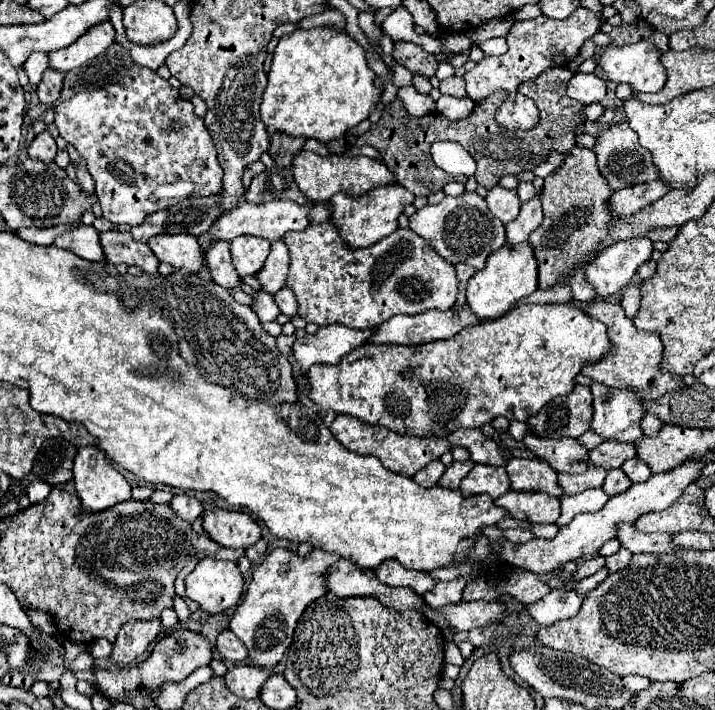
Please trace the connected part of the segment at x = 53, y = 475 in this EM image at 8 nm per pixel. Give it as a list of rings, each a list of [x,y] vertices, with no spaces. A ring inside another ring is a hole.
[[[47,440],[37,452],[33,472],[37,478],[49,484],[61,484],[73,478],[73,458],[77,446],[67,440]]]

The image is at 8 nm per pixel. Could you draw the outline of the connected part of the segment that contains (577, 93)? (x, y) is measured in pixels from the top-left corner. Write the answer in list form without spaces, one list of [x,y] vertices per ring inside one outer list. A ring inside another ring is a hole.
[[[577,72],[569,84],[567,84],[569,98],[577,100],[583,106],[589,106],[593,102],[601,102],[605,98],[605,82],[597,74],[585,74]]]

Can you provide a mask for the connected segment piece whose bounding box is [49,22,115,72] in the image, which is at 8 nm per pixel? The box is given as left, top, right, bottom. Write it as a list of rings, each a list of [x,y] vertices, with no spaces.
[[[109,22],[91,26],[83,36],[79,36],[71,46],[55,50],[49,54],[49,68],[59,72],[69,72],[77,66],[83,66],[87,60],[99,56],[109,44],[113,44],[115,30]]]

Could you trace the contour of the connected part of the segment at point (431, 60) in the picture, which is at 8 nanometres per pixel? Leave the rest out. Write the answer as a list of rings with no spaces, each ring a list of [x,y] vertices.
[[[411,42],[395,44],[395,54],[393,56],[399,64],[403,64],[405,68],[409,68],[415,74],[423,74],[423,76],[429,78],[437,72],[439,58],[435,54],[427,54],[421,46],[415,46]]]

